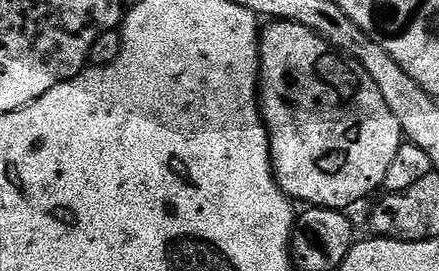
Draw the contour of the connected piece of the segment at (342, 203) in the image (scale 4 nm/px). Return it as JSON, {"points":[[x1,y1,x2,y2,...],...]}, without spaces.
{"points":[[272,21,263,28,259,36,260,43,260,75,259,75,259,107,260,114,264,116,264,124,268,127,270,137,270,149,272,150,272,173,275,175,278,185,284,190,289,199,300,205,308,207,329,207,335,211,344,211,352,207,355,203,363,201,367,195,375,196,383,188,386,172,390,170,390,165,397,155,402,142,402,132,390,105,382,101,382,93,378,93,378,85,362,69,360,63,349,59,347,55,333,49,324,38,316,35,310,29,306,29,297,23,282,23]]}

